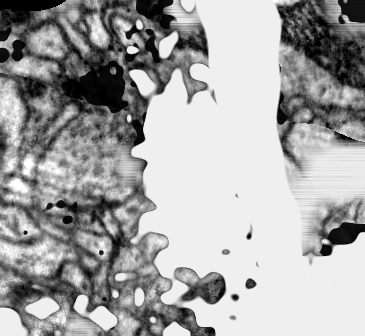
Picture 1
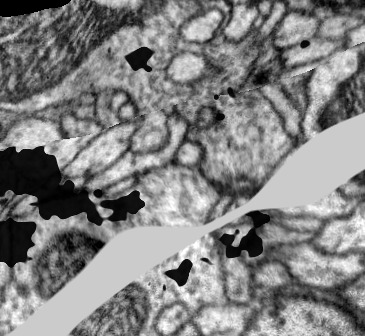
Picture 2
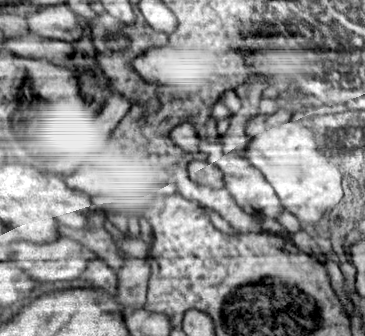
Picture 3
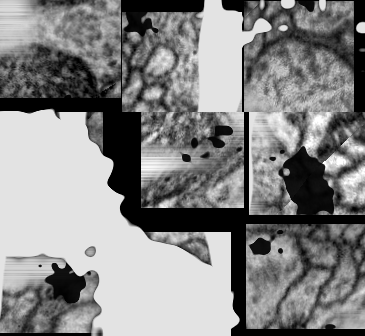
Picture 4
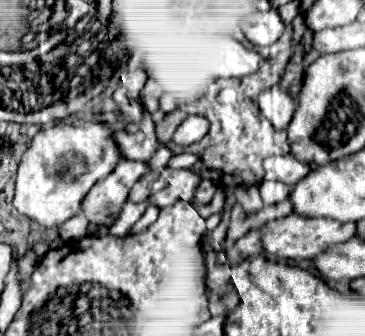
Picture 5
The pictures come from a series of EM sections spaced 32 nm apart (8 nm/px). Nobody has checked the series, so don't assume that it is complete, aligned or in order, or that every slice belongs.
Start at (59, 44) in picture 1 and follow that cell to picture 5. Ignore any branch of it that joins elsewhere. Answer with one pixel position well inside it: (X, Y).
(330, 11)

